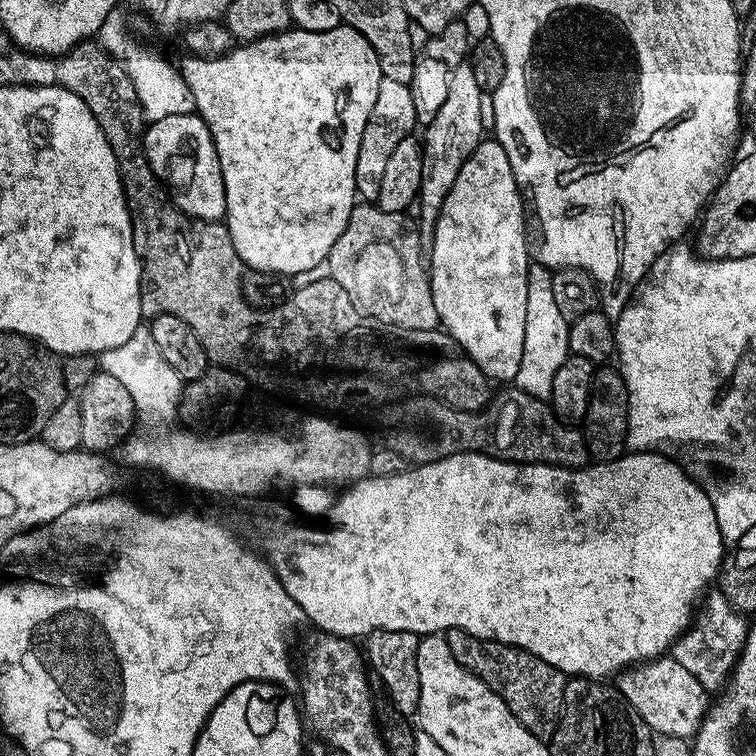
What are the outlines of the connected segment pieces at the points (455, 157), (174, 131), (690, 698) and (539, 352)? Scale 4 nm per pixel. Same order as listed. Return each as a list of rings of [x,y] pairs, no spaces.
[[[465,62],[450,74],[446,102],[442,102],[442,108],[438,114],[434,114],[434,120],[423,129],[420,153],[422,182],[418,197],[418,231],[421,237],[431,237],[442,210],[442,202],[446,200],[446,194],[450,194],[450,186],[454,186],[458,170],[462,170],[466,158],[470,158],[470,154],[480,145],[485,135],[484,128],[486,132],[486,100],[474,79],[471,63]]]
[[[170,114],[170,118],[153,120],[144,129],[144,153],[172,201],[180,211],[199,220],[224,220],[226,190],[222,178],[222,166],[218,162],[216,147],[210,130],[199,114]]]
[[[671,654],[625,668],[615,677],[614,684],[620,689],[626,702],[630,702],[630,706],[634,706],[634,710],[642,714],[642,722],[646,722],[646,726],[657,737],[673,736],[691,741],[710,707],[710,694],[704,689],[702,682],[698,682],[694,674],[689,674],[682,662],[675,660]]]
[[[529,263],[526,288],[525,337],[523,339],[522,362],[513,383],[524,393],[547,401],[553,388],[554,376],[569,353],[569,321],[558,308],[554,299],[553,271],[544,264]]]

